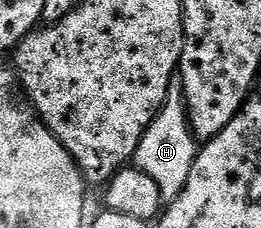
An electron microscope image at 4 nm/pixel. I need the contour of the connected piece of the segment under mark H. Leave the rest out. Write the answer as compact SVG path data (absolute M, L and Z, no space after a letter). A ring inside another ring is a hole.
M173 81L169 85L169 93L163 107L137 145L133 163L139 170L153 177L154 184L161 191L162 199L170 201L176 199L185 189L185 181L189 181L189 169L193 169L196 154L197 140L191 133L190 123L187 122L187 104L183 102L183 85Z

